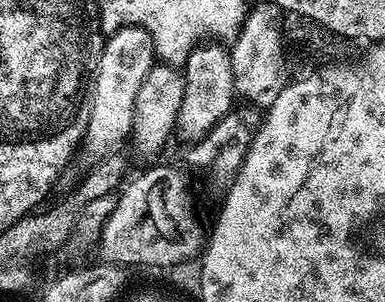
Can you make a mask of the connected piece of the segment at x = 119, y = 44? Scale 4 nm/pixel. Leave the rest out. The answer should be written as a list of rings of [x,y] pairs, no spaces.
[[[120,27],[106,38],[93,80],[91,117],[79,148],[79,160],[83,168],[93,169],[105,159],[114,158],[116,151],[124,143],[126,146],[130,142],[135,97],[139,93],[139,85],[143,85],[143,77],[147,77],[156,59],[157,50],[153,48],[151,33],[147,33],[143,27]]]

